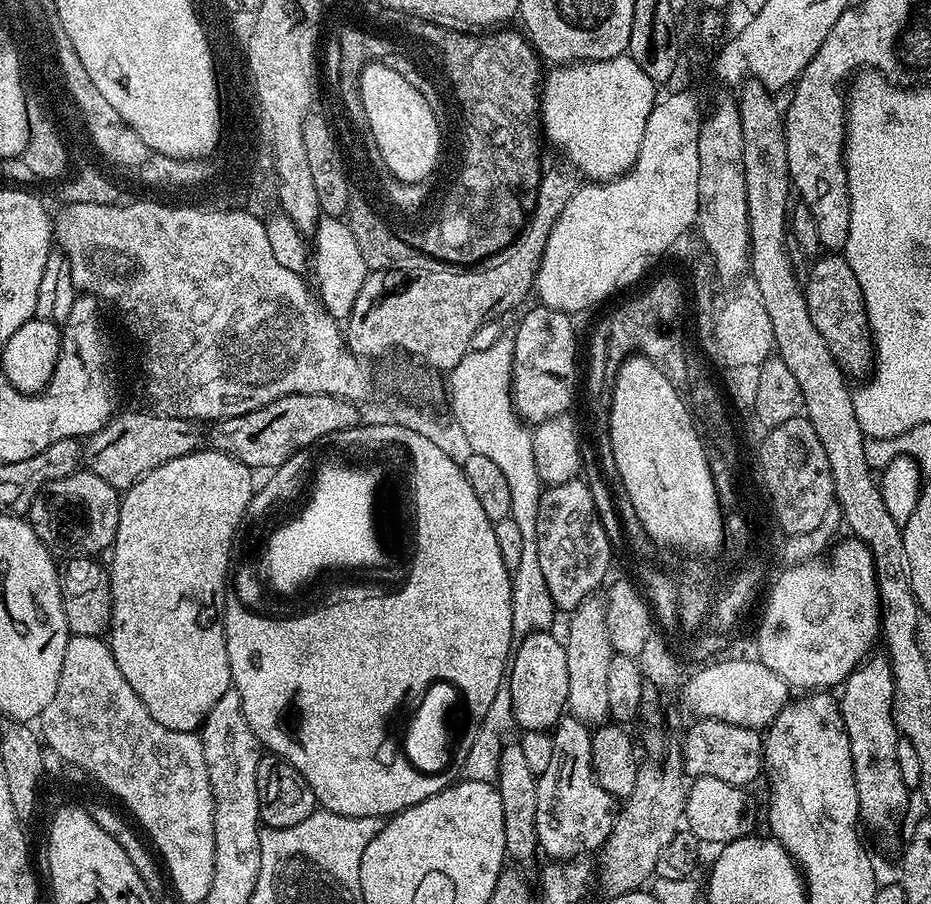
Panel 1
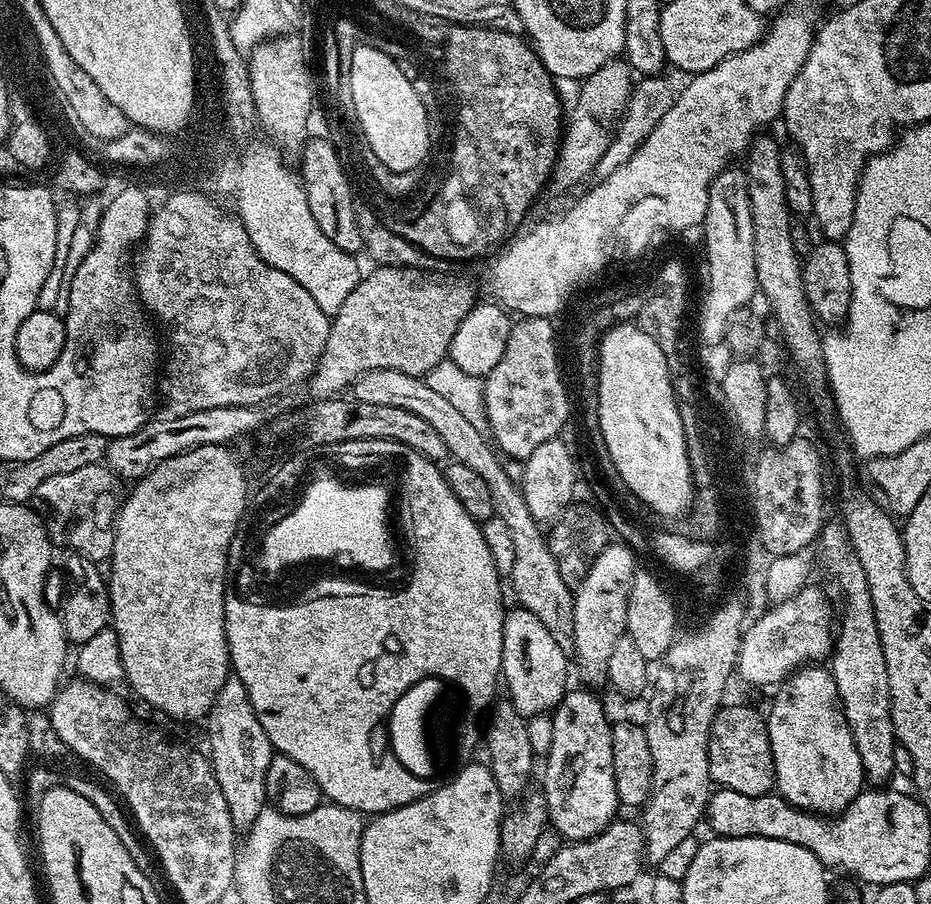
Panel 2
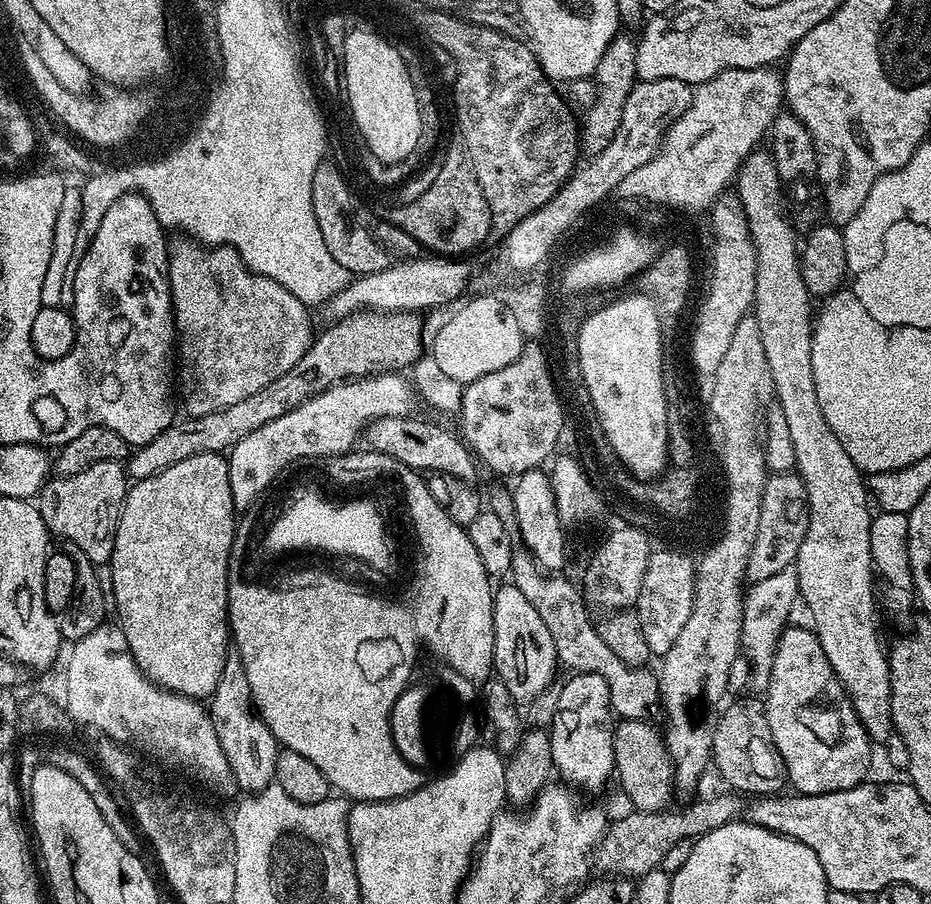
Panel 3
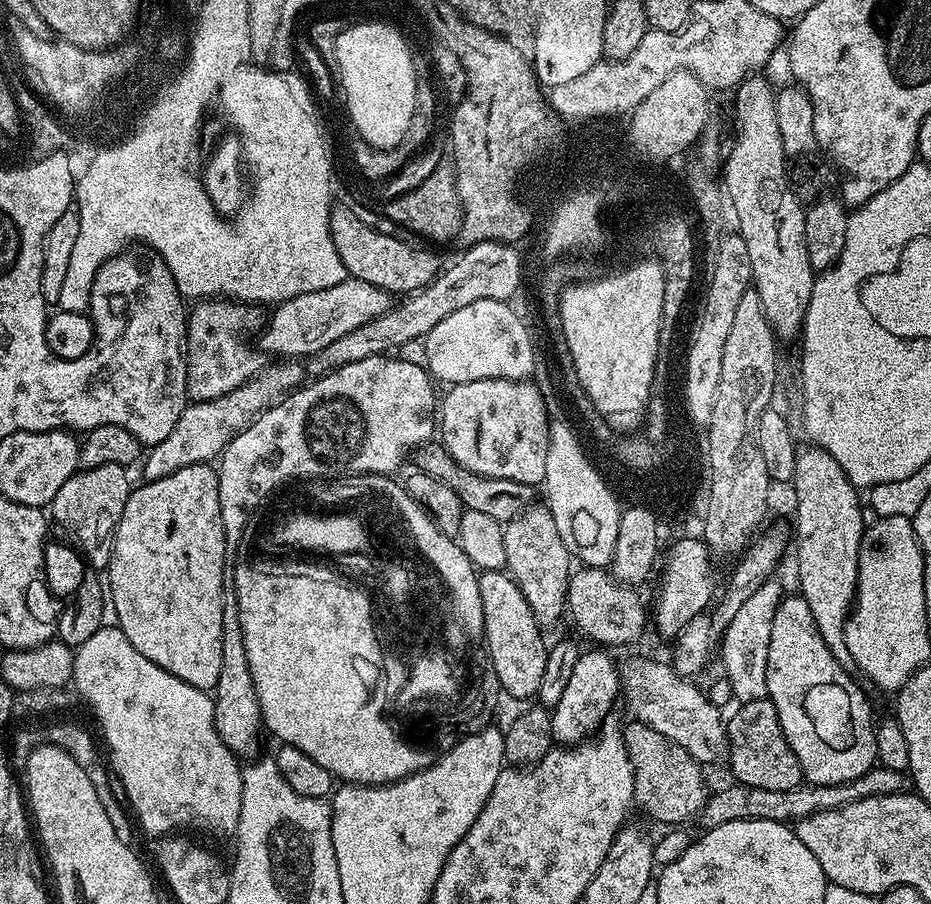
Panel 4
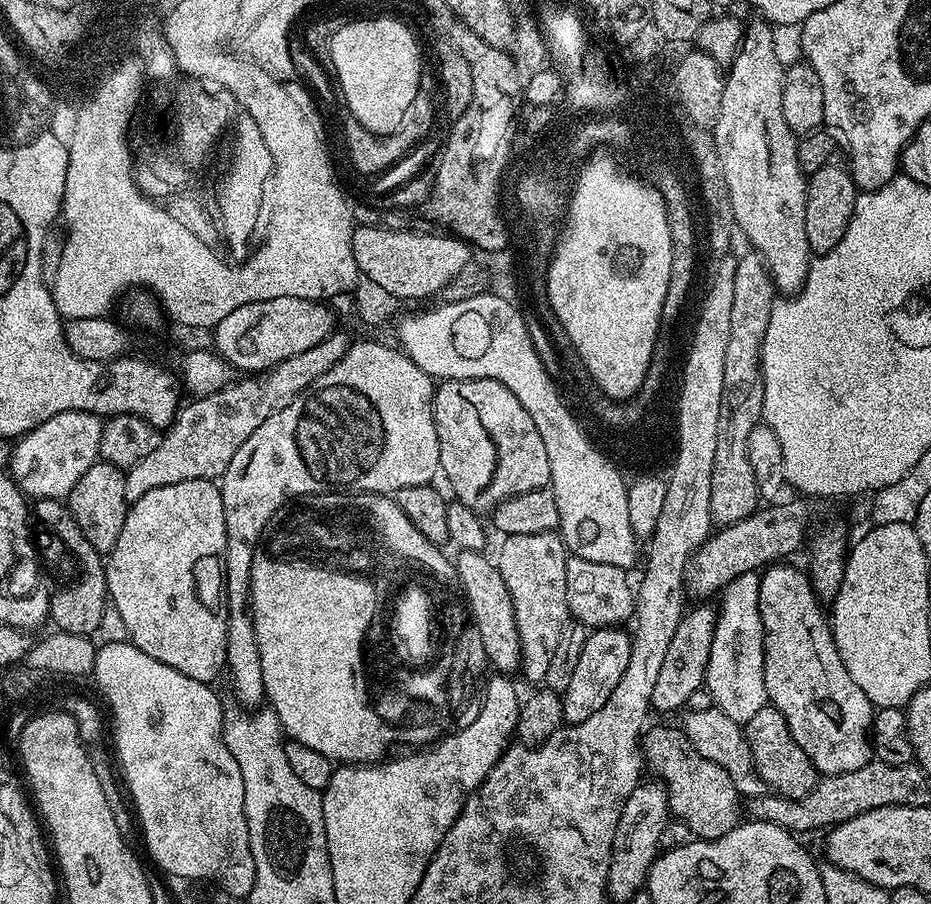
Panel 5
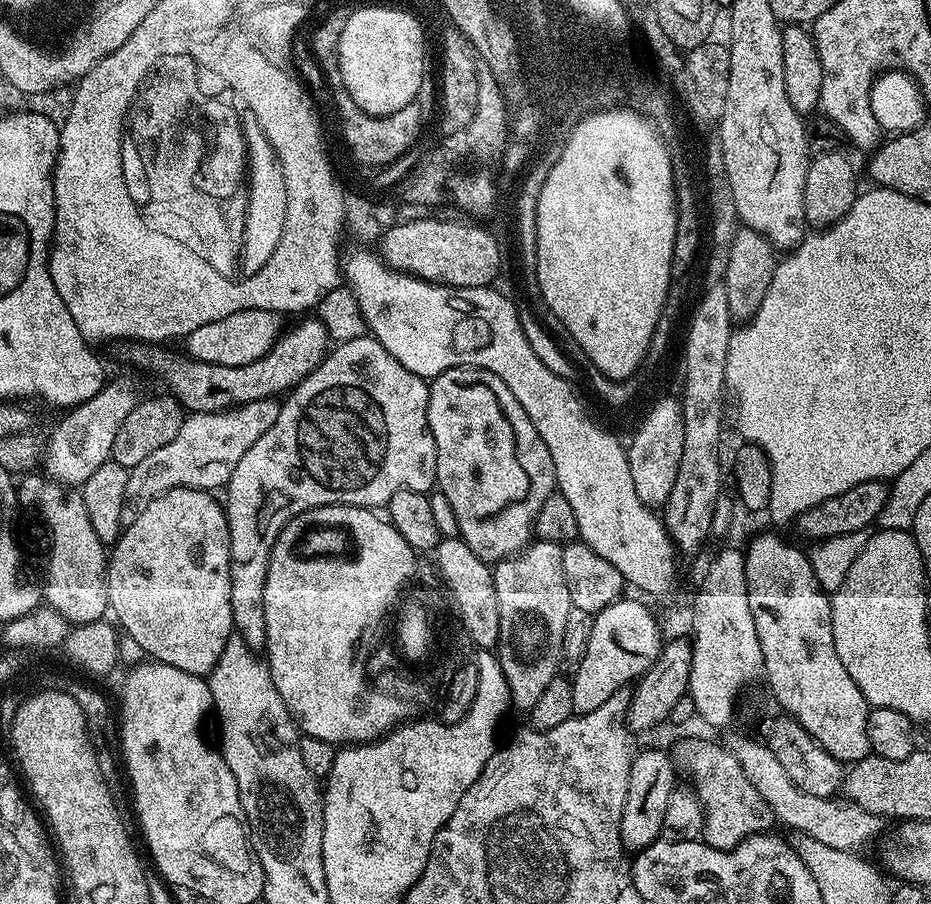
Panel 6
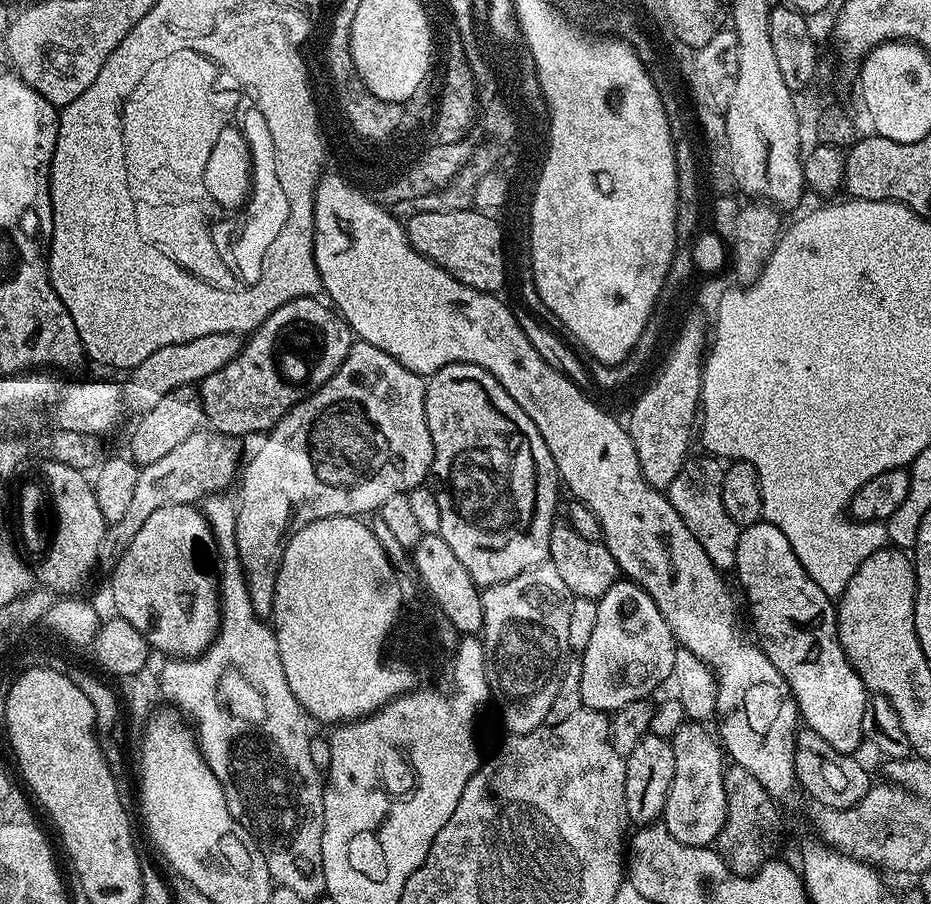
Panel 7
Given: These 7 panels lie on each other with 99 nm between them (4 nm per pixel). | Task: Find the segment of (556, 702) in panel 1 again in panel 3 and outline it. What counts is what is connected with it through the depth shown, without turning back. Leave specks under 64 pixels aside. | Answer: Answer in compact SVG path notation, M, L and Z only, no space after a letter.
M511 582L495 589L492 597L494 610L494 654L492 662L495 675L510 690L510 694L518 702L533 700L546 686L557 679L558 661L554 650L554 638L550 638L550 630L542 623L542 617L534 605L526 599L526 594L518 590Z

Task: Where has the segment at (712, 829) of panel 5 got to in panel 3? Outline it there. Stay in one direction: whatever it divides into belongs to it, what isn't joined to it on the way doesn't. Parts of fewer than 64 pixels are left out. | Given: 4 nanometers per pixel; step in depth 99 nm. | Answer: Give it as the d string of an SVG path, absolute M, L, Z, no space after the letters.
M647 719L620 720L615 725L612 733L616 759L614 776L615 779L620 779L620 788L628 795L635 811L662 812L673 803L671 800L672 796L674 797L674 769L670 754L664 745L661 729L648 723Z

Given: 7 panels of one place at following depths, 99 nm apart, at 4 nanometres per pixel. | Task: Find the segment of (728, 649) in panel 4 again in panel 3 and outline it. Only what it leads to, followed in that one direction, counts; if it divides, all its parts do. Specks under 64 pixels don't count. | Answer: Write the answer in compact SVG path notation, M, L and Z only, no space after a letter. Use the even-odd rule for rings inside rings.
M795 567L782 570L770 578L762 578L762 582L751 585L747 589L744 598L744 613L742 614L742 638L740 647L743 654L737 656L734 666L730 666L730 682L728 692L732 694L744 694L751 682L759 690L767 689L770 682L770 670L774 666L774 654L776 644L785 628L789 627L788 615L792 607L800 600L800 587L796 577ZM748 660L752 668L748 665ZM736 692L736 693L734 693Z

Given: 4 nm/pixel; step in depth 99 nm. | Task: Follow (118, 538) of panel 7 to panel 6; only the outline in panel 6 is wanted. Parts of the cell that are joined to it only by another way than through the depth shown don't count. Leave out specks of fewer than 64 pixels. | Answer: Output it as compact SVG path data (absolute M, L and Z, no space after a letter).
M255 400L245 404L237 404L224 412L194 412L185 415L178 434L162 450L154 450L143 462L138 462L128 473L126 494L122 506L122 518L125 525L134 522L141 508L148 501L158 498L175 488L203 488L205 490L223 489L227 485L230 474L234 474L234 466L274 426L280 413L281 401Z

